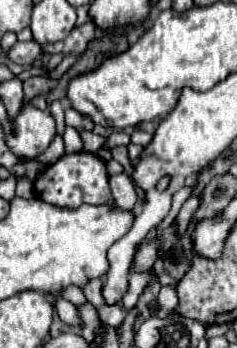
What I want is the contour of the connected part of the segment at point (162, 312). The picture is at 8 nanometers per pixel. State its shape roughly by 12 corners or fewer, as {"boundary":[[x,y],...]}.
{"boundary":[[161,287],[157,317],[169,317],[179,305],[171,287]]}

